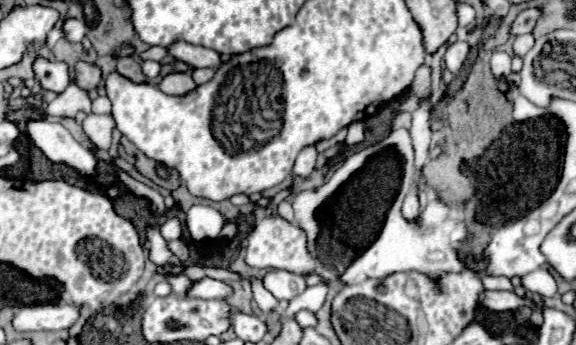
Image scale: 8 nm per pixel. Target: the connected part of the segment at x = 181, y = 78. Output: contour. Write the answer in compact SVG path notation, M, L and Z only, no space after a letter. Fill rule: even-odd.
M170 73L160 81L160 91L168 93L168 95L184 95L188 91L192 91L196 87L196 83L192 81L190 73Z

